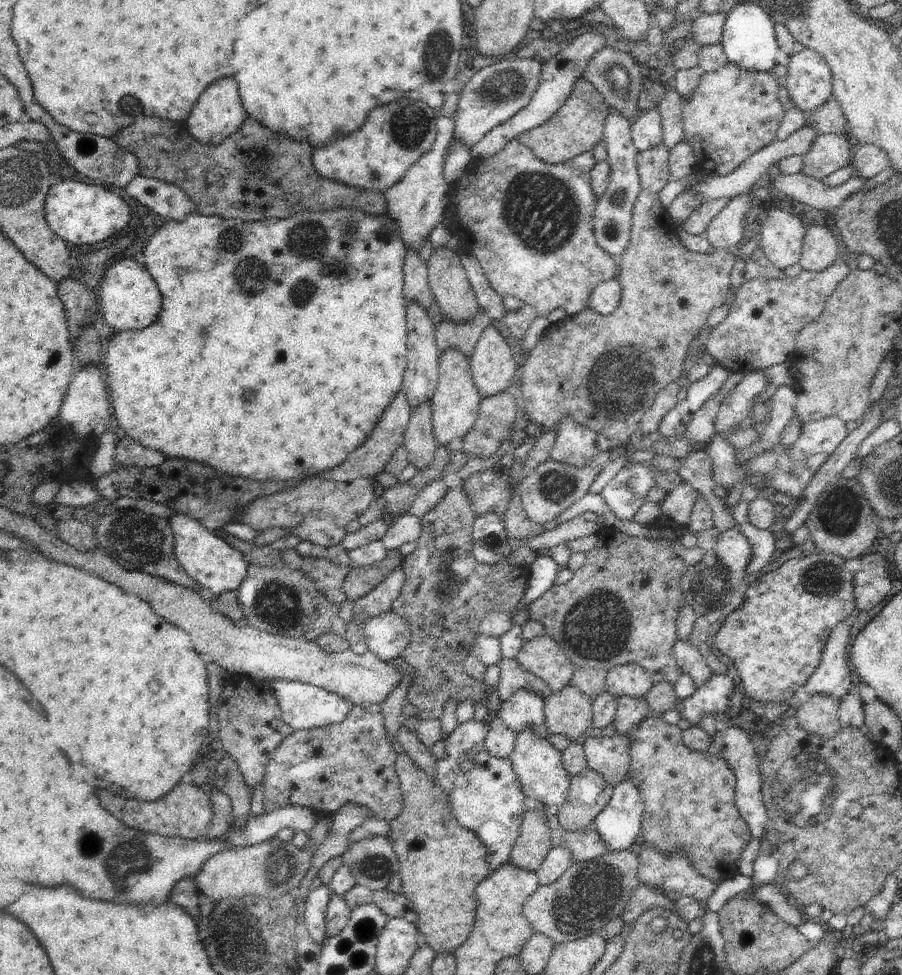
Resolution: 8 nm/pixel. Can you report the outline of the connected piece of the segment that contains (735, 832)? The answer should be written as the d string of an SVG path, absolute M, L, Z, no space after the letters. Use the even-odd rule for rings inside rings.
M650 715L628 733L630 779L639 790L643 800L643 815L639 840L648 847L659 849L660 853L672 855L685 851L689 863L697 873L710 880L721 883L737 874L741 852L751 841L745 818L735 803L736 775L728 763L709 751L695 751L682 742L682 733L678 726L668 724L662 717Z

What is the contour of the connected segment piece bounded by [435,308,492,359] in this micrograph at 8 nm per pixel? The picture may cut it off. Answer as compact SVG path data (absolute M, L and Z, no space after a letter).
M484 310L479 312L471 321L467 323L451 323L447 319L442 320L436 326L436 348L439 356L448 349L456 349L462 351L466 358L471 358L474 347L481 337L482 331L490 325L492 319Z

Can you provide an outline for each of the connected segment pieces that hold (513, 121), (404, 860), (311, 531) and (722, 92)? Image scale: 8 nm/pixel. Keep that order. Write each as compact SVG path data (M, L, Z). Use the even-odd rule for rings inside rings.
M588 31L576 37L568 48L561 50L555 57L545 62L541 68L538 88L534 96L530 99L528 106L519 110L510 120L504 124L496 126L494 130L484 135L484 138L477 142L470 151L472 157L472 166L482 162L487 158L498 154L506 143L518 138L522 133L538 128L542 123L550 120L558 109L564 104L564 101L570 96L576 81L583 76L588 68L589 60L606 44L604 36L596 31Z
M406 752L398 754L397 773L401 780L403 809L396 818L389 821L390 830L387 833L386 838L393 846L394 852L396 852L397 857L399 858L399 873L402 879L402 894L406 898L409 898L417 909L418 918L416 925L418 930L420 930L420 934L424 936L425 944L432 948L432 950L435 950L436 953L453 954L453 952L465 942L470 932L472 932L475 921L475 912L477 909L477 900L475 898L476 887L492 873L492 871L488 868L488 863L486 862L487 848L473 830L462 826L456 820L454 814L450 814L449 805L451 805L451 803L448 801L450 794L448 794L440 785L436 784L434 778L431 775L426 774L426 772L424 772Z
M306 477L297 485L253 500L233 516L233 522L248 524L259 534L273 528L289 530L289 534L302 541L326 548L335 547L348 534L346 526L364 516L374 502L376 481L375 477L358 477L351 481Z
M726 63L720 70L703 73L695 93L683 104L684 141L693 150L702 170L723 177L734 172L753 154L774 142L786 111L779 101L779 88L782 80L775 74L762 71L745 71L735 64Z

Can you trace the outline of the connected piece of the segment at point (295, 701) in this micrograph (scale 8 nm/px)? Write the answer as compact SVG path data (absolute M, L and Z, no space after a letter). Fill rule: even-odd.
M279 680L274 681L272 687L278 706L283 714L283 721L295 731L341 723L354 705L347 698L331 693L329 690L317 687L312 683Z

